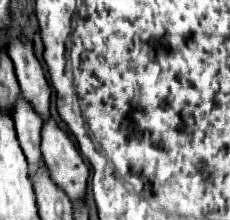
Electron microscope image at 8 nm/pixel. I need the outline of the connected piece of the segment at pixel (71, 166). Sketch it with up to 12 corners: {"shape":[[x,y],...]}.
{"shape":[[43,120],[41,154],[71,202],[89,168],[67,132]]}

